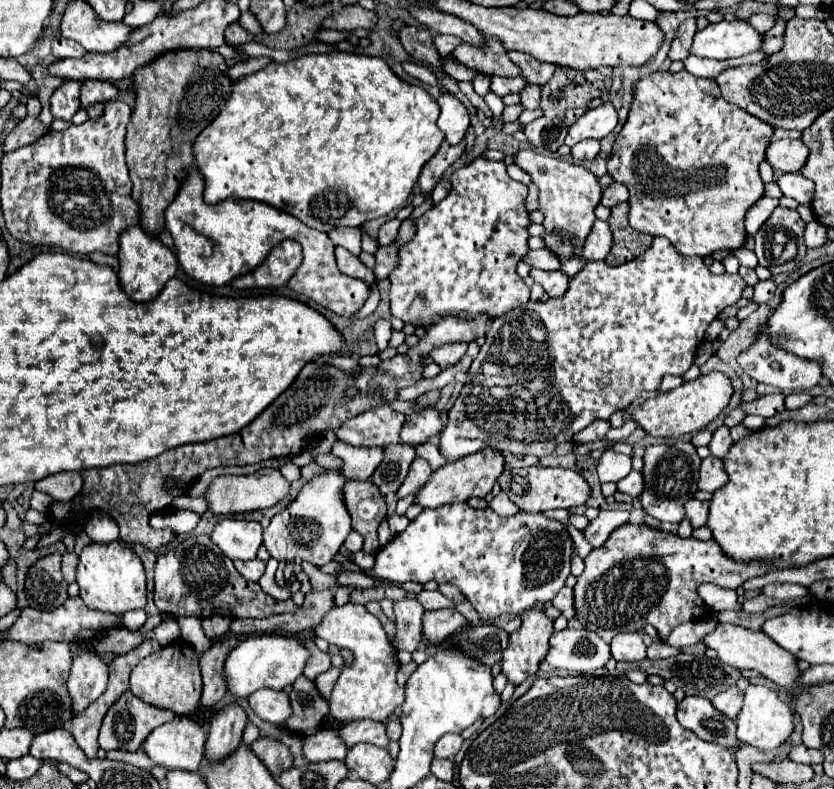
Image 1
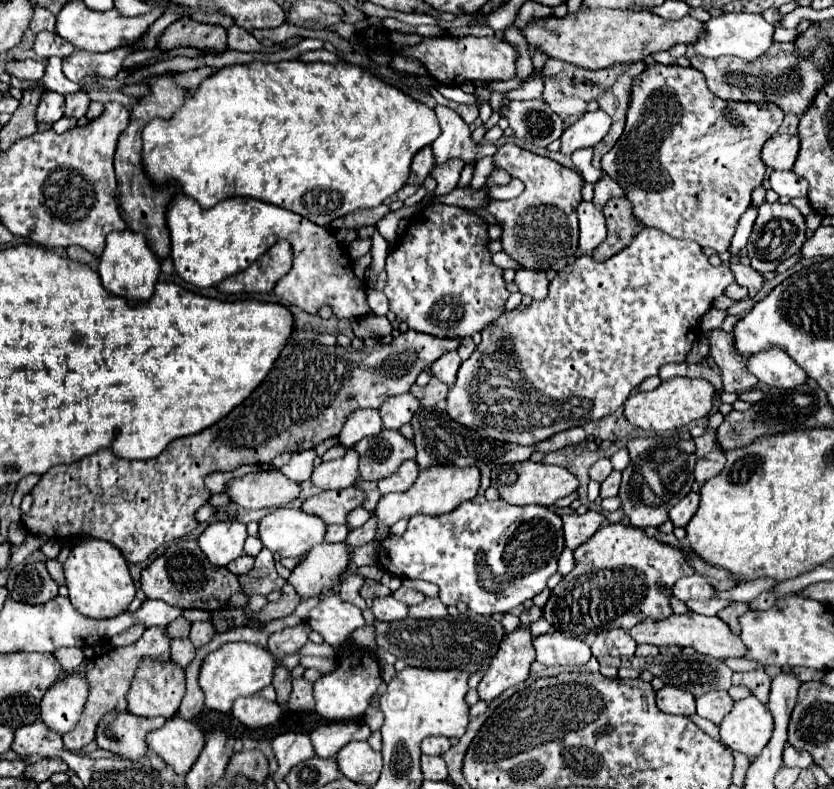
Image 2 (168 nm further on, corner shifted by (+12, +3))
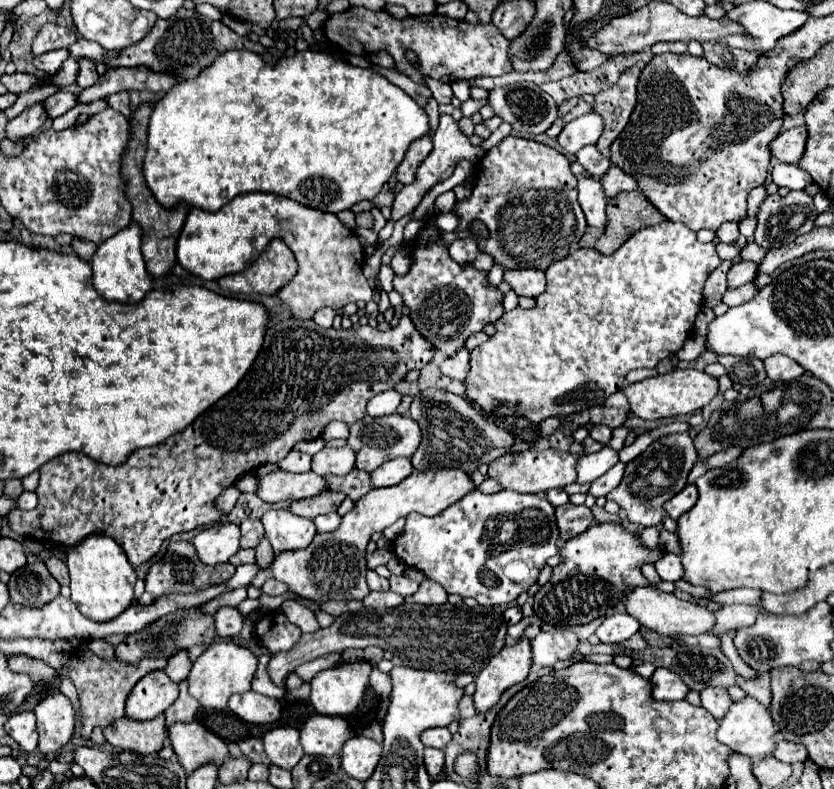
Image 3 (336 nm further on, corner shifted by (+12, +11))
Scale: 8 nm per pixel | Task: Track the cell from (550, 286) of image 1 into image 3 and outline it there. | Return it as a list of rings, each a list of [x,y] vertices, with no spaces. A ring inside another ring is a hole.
[[[519,268],[519,270],[507,270],[503,276],[505,282],[509,282],[511,290],[515,290],[519,296],[539,296],[541,292],[545,292],[547,284],[545,284],[545,274],[541,270],[533,270],[533,268]]]

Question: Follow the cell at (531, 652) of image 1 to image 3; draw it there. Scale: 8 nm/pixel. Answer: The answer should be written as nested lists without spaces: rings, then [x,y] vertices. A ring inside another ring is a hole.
[[[521,638],[513,646],[503,646],[501,652],[497,656],[493,656],[493,660],[479,672],[479,676],[475,680],[477,690],[473,694],[473,700],[475,700],[477,712],[485,714],[493,704],[497,704],[499,696],[503,694],[503,690],[507,690],[513,684],[523,682],[527,678],[527,674],[529,674],[529,666],[531,666],[531,648],[529,648],[529,640],[527,638]]]

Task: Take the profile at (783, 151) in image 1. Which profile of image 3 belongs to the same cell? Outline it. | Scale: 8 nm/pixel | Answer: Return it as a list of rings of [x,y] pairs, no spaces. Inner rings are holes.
[[[799,126],[799,128],[791,128],[787,132],[781,132],[771,144],[769,150],[771,154],[779,160],[779,162],[789,162],[789,164],[797,164],[799,158],[803,156],[805,150],[805,140],[807,140],[807,128]]]

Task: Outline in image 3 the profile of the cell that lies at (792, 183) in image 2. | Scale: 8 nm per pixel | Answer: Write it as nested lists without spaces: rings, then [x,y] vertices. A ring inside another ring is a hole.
[[[775,164],[771,176],[777,186],[785,186],[789,190],[805,190],[813,184],[813,178],[795,164]]]

